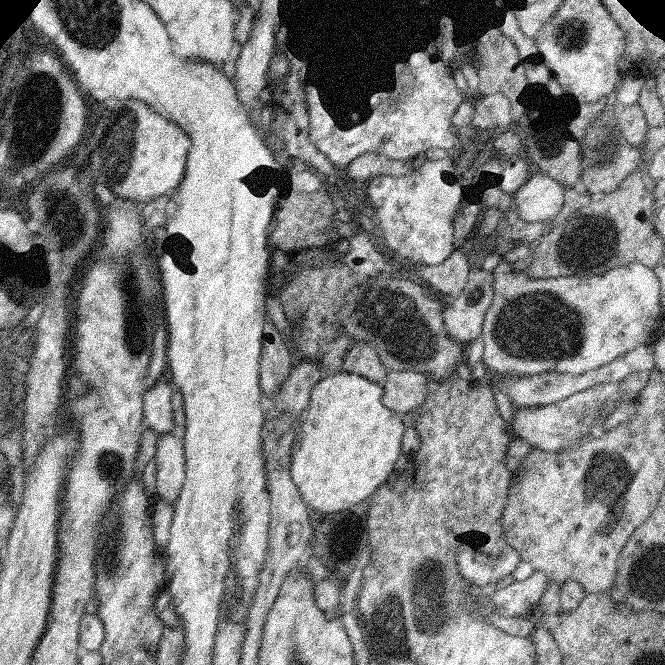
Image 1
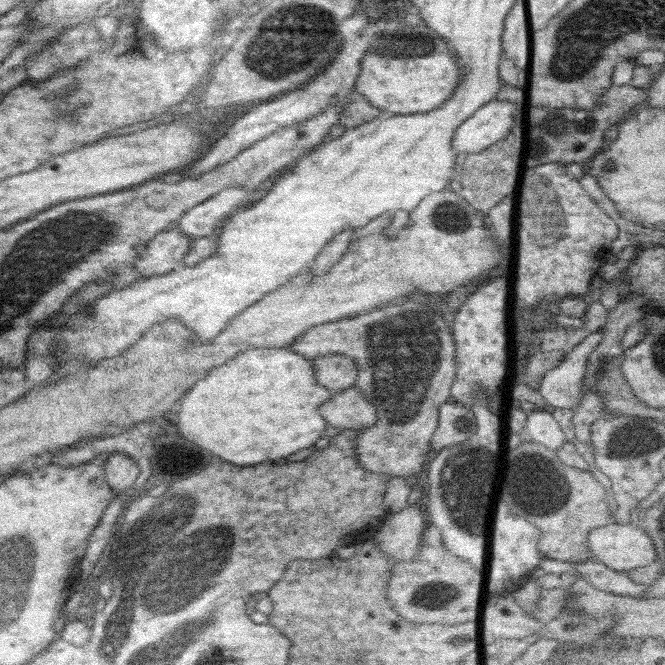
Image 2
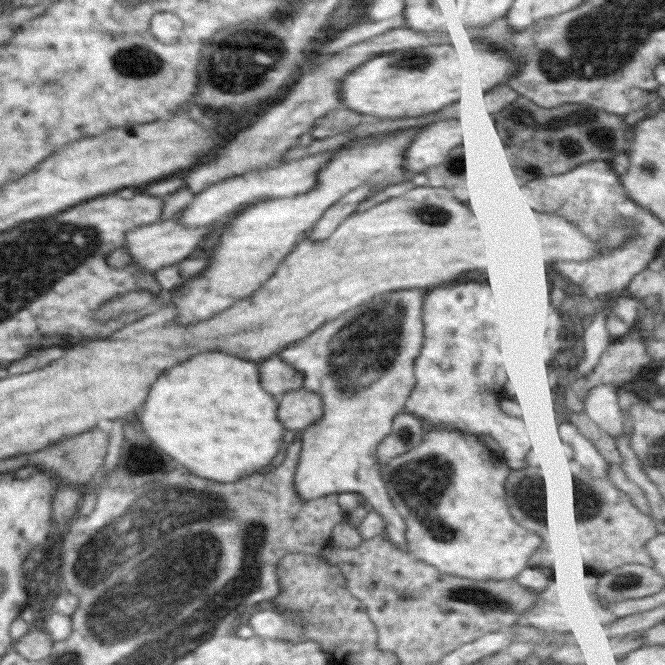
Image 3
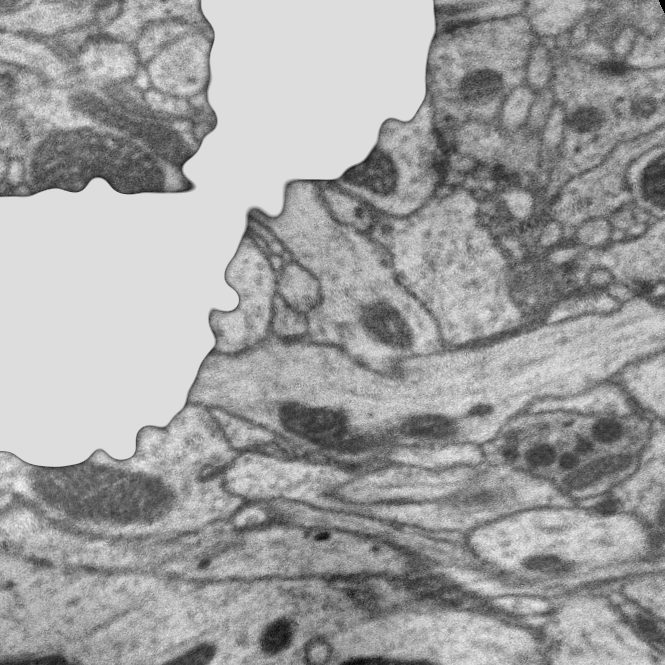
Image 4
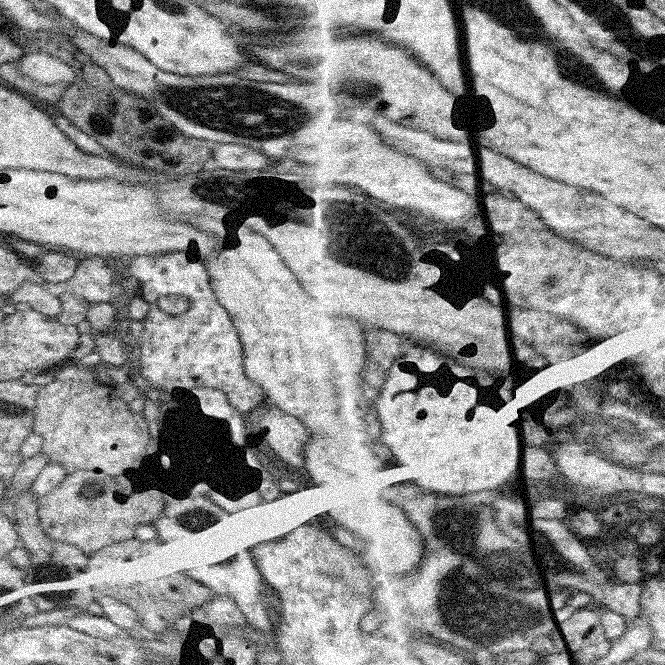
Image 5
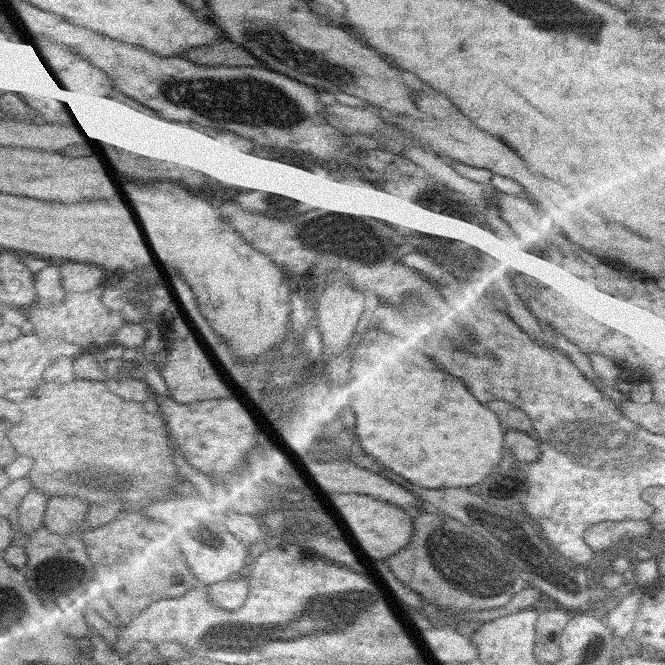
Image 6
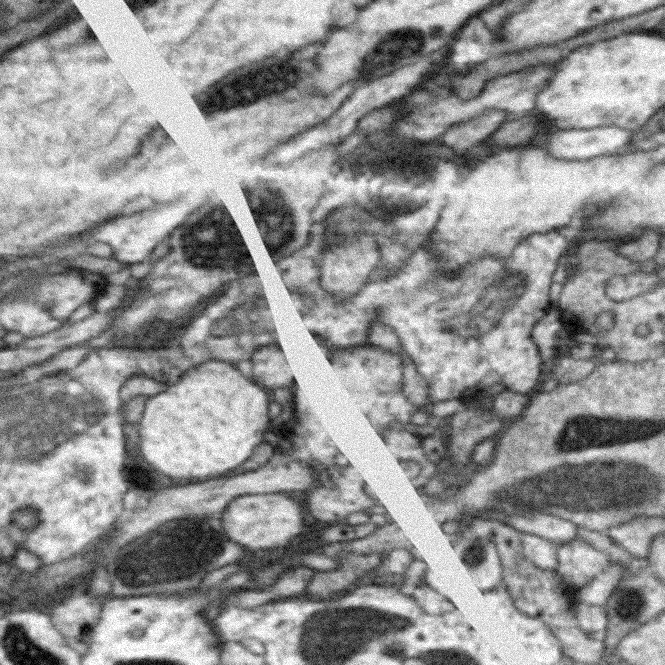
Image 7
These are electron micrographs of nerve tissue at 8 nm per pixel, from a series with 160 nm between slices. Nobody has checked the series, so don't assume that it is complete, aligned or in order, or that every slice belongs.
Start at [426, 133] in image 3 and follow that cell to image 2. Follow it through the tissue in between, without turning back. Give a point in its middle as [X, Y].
[492, 123]

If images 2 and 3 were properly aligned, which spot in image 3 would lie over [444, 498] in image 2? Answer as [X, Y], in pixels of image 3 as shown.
[399, 504]

